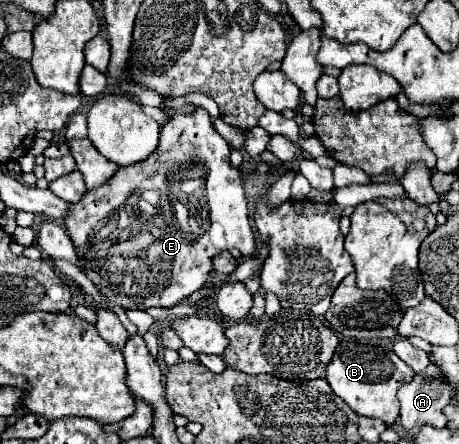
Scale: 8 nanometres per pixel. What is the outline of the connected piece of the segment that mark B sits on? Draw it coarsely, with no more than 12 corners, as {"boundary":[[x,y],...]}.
{"boundary":[[343,339],[325,379],[357,415],[387,425],[413,369]]}

